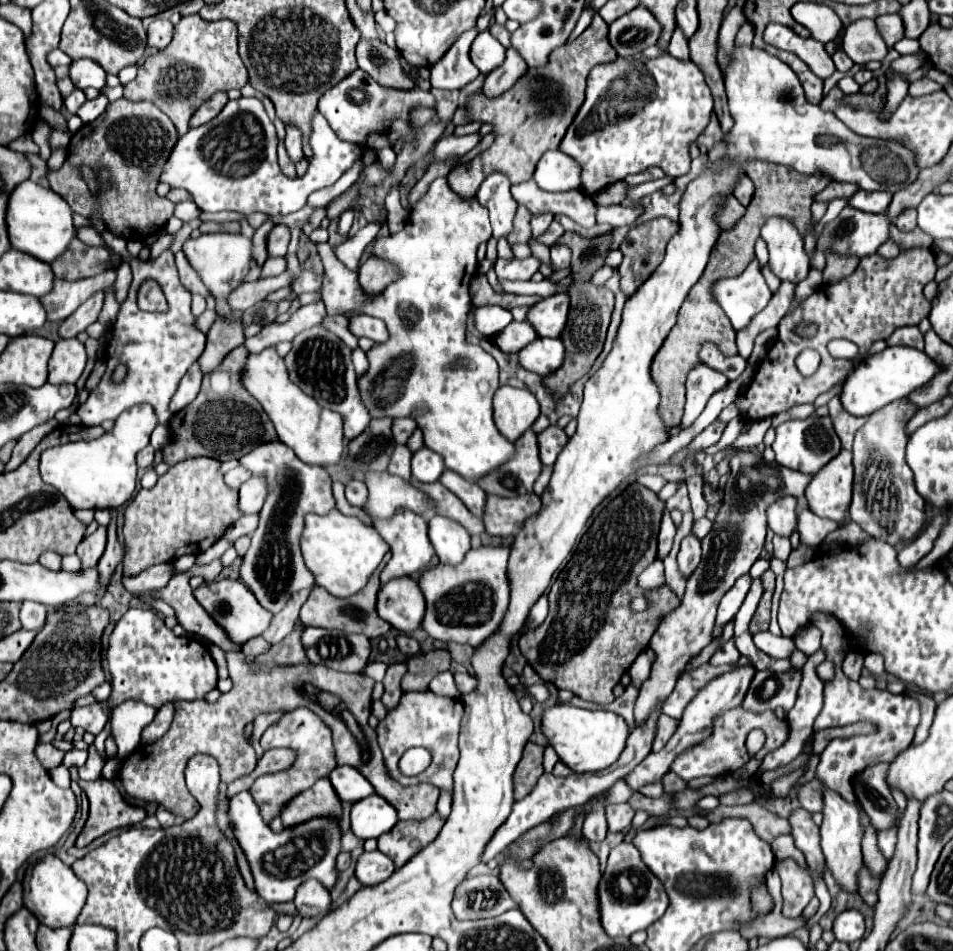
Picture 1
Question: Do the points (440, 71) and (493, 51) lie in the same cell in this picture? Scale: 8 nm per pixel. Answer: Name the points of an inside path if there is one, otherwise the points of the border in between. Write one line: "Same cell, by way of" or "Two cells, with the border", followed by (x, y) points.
Two cells, with the border (478, 33), (478, 36), (475, 38), (475, 41), (472, 43), (470, 49), (470, 59), (471, 62), (473, 62), (473, 64), (477, 66), (480, 73)

